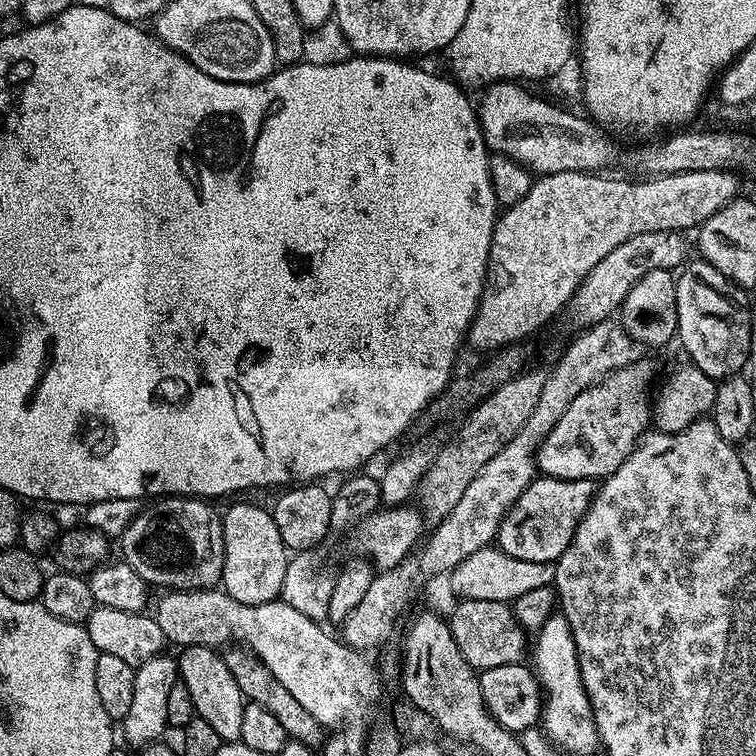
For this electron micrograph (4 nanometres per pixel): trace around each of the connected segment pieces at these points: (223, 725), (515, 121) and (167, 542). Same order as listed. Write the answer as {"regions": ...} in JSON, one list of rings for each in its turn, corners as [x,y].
{"regions":[[[[189,644],[181,652],[184,653],[178,656],[178,680],[186,686],[186,690],[190,690],[197,717],[210,722],[211,728],[219,734],[221,741],[239,741],[246,701],[242,690],[238,690],[238,682],[234,682],[223,655],[207,644]]],[[[497,82],[489,84],[483,89],[484,97],[478,100],[478,115],[480,128],[484,131],[484,142],[493,153],[514,158],[524,165],[529,172],[548,176],[554,170],[585,170],[599,173],[608,170],[611,164],[620,160],[620,148],[616,144],[608,144],[609,137],[602,134],[601,127],[593,123],[587,115],[575,116],[540,96],[527,92],[525,85],[520,82]]],[[[165,496],[141,507],[139,514],[126,526],[124,533],[118,538],[118,544],[124,551],[123,563],[129,564],[149,586],[160,587],[160,590],[189,592],[199,588],[215,588],[222,578],[222,562],[224,561],[224,539],[221,513],[211,508],[204,498],[191,496]]]]}

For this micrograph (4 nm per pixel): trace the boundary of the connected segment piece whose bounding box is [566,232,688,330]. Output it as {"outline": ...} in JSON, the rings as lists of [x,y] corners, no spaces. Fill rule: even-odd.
{"outline":[[[651,232],[650,234],[634,234],[634,238],[626,238],[622,246],[610,250],[590,274],[578,286],[566,309],[566,316],[572,319],[576,330],[583,330],[592,324],[615,317],[620,311],[626,294],[642,278],[642,274],[650,274],[650,270],[667,268],[676,270],[685,263],[688,248],[684,245],[685,237],[679,232]],[[677,267],[677,268],[676,268]]]}

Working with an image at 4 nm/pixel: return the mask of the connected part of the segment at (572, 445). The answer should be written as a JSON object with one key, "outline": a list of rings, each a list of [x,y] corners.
{"outline":[[[637,362],[614,370],[590,386],[590,390],[582,390],[582,394],[570,402],[570,410],[558,418],[554,430],[540,441],[536,449],[537,469],[559,480],[603,478],[616,472],[636,449],[640,437],[649,431],[654,416],[650,392],[648,396],[651,384],[651,366]]]}

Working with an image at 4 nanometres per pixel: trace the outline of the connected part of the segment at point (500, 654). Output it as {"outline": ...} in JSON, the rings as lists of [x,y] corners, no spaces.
{"outline":[[[461,599],[457,604],[447,621],[454,642],[458,644],[458,650],[462,650],[462,658],[466,658],[470,667],[483,670],[494,666],[519,664],[525,659],[530,640],[529,637],[528,640],[524,637],[526,629],[516,620],[513,609],[507,603]]]}

